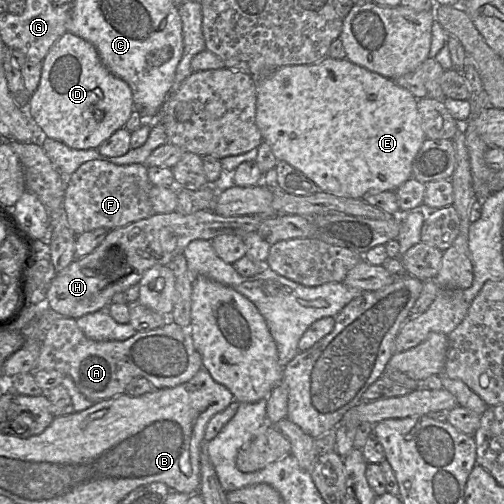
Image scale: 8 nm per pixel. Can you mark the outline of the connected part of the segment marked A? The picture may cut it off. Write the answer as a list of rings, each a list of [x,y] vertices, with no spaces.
[[[55,317],[51,321],[41,341],[37,364],[38,370],[56,370],[64,376],[69,376],[79,391],[94,403],[126,393],[127,385],[137,377],[147,379],[154,389],[172,388],[188,382],[201,368],[201,355],[194,346],[189,330],[172,320],[155,330],[137,332],[124,341],[95,341],[85,336],[76,319],[68,317]]]

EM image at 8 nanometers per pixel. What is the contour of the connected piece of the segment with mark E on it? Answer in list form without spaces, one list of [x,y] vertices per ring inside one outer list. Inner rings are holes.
[[[327,56],[315,64],[281,66],[265,78],[256,81],[256,125],[261,132],[263,141],[269,144],[277,161],[287,162],[301,171],[321,191],[339,197],[362,199],[367,194],[395,191],[412,178],[412,164],[426,136],[418,113],[418,99],[407,89],[398,86],[393,80],[356,65],[347,58],[333,59]]]

